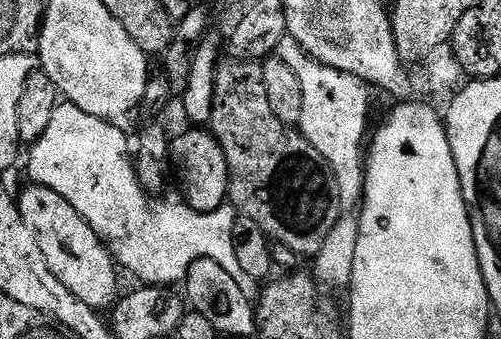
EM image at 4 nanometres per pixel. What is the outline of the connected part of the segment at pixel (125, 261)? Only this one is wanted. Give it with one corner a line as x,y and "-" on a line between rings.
61,101
57,103
54,109
54,114
50,116
50,125
46,128
46,133
42,133
42,137
38,137
38,141
31,144
28,155
28,175
32,183
37,183
43,187
54,189
54,193
62,193
62,197
66,197
66,201
70,201
70,205
74,205
74,209
78,209
78,213
84,220
93,227
96,234
104,240
107,248
112,253
112,258
121,268
124,267
132,275
137,275
144,285
176,285
172,283
183,284
188,278
188,270
190,265
194,265
194,261
199,259
209,259
210,261
218,261
218,265
222,265
222,269
226,269
226,273
230,273
230,277
234,277
234,282
238,284
238,289
242,289
242,293
246,293
246,297
255,300
259,296
262,287
261,284
254,277
249,277
247,273
242,270
242,265
238,261
238,257
234,254
234,241
232,234
234,233
234,221
237,217
237,211
231,205
223,205
213,212
196,212
194,209
188,207
186,202
178,201
178,203
160,203
159,198
149,197
146,192
140,187
139,181
136,179
136,169
134,166
133,156
130,154
130,143
128,147
128,139
124,136
124,131
115,122
99,119
90,113
82,113
82,109
78,109
73,103

